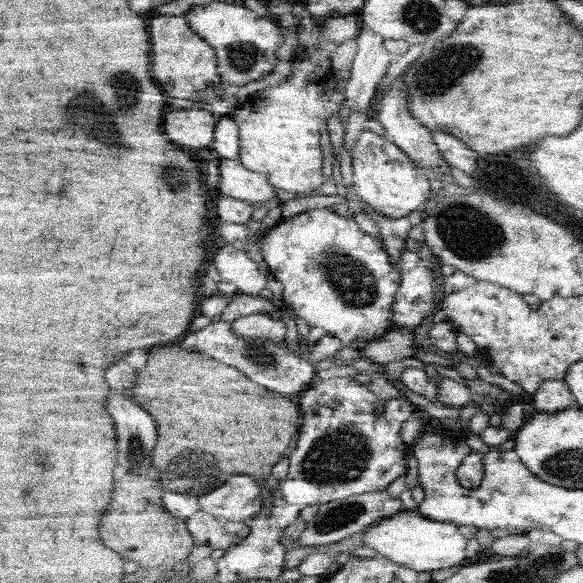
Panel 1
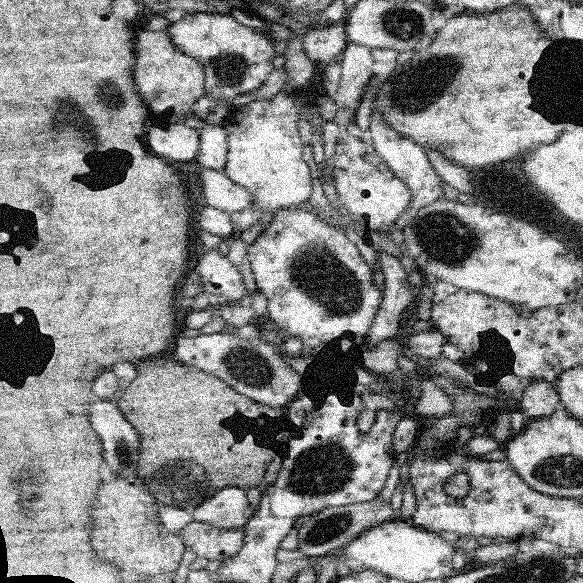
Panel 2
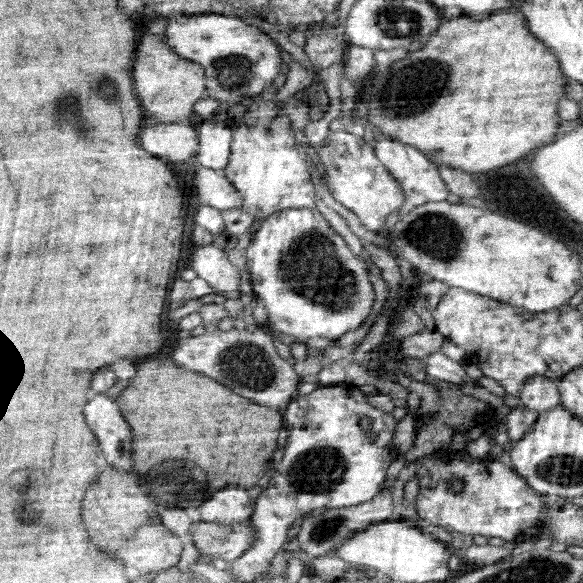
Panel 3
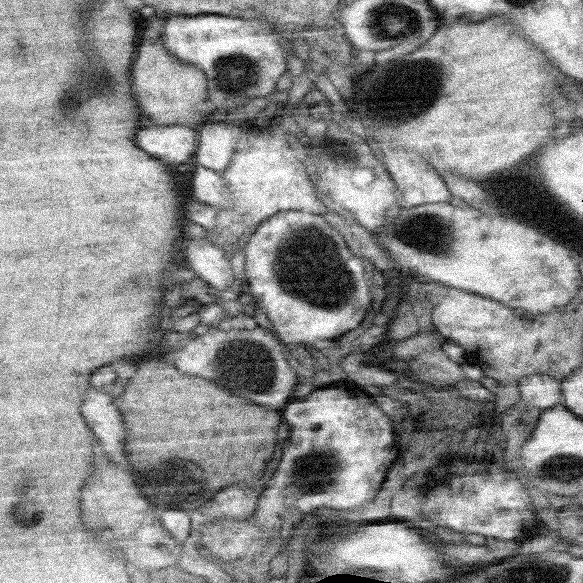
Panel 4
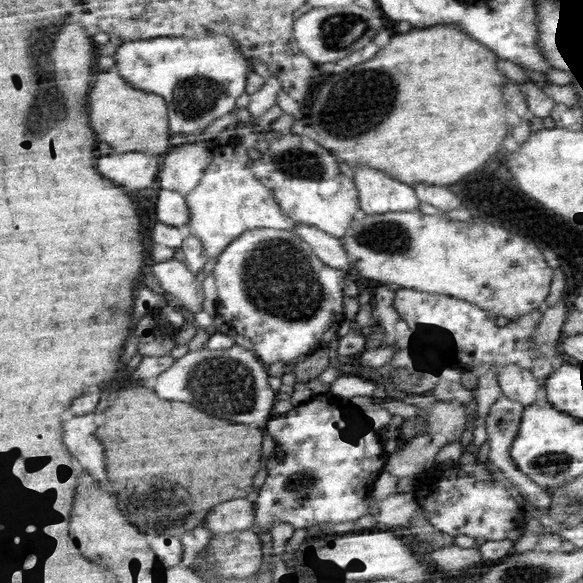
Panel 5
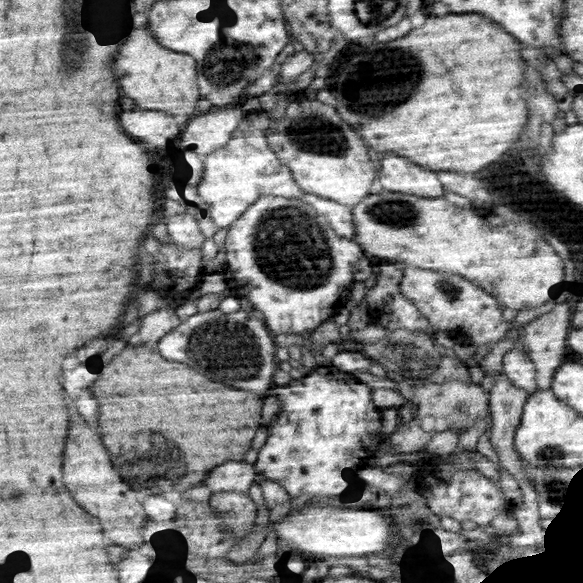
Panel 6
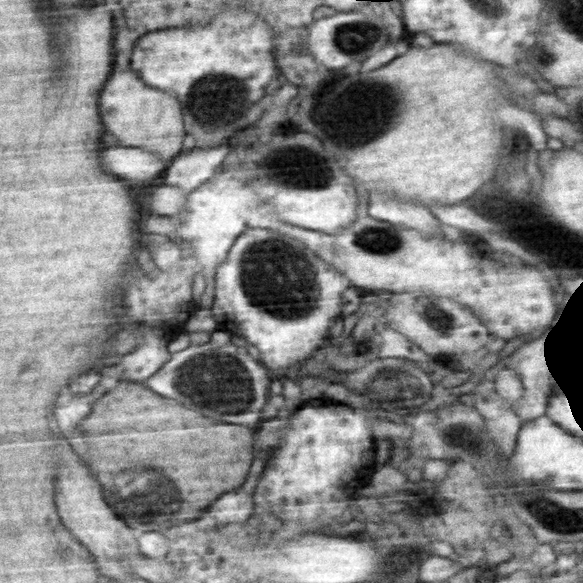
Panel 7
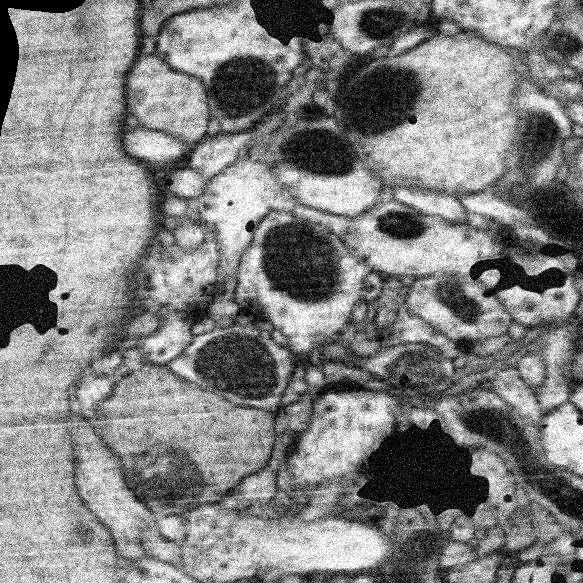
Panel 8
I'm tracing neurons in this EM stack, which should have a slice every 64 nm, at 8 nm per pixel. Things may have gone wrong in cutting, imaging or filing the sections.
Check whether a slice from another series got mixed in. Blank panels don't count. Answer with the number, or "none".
none

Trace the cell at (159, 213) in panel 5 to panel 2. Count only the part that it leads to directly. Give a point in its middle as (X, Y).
(220, 192)

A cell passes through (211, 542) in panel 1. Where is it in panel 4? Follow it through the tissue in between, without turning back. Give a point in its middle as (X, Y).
(230, 540)

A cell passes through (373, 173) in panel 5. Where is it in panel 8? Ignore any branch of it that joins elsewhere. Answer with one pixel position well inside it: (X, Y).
(448, 207)

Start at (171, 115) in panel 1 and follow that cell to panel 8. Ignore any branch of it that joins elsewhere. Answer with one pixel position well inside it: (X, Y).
(149, 146)

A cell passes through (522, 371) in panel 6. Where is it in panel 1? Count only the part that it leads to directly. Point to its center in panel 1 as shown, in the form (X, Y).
(555, 398)

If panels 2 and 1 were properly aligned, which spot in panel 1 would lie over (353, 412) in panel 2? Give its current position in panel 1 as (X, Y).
(364, 402)

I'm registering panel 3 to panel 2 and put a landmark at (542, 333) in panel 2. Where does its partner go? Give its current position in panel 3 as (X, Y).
(542, 333)

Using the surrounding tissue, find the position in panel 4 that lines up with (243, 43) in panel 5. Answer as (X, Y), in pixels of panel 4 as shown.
(288, 26)

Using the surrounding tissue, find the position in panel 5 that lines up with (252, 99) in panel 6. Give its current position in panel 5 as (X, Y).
(225, 134)

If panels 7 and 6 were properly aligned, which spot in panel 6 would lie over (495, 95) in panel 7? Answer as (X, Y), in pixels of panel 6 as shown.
(510, 69)

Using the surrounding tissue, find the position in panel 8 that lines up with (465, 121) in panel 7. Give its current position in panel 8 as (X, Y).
(491, 107)

